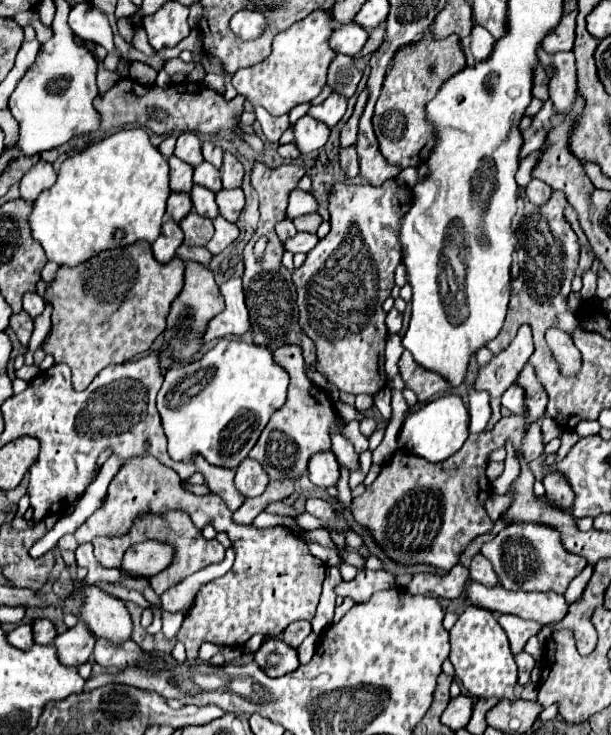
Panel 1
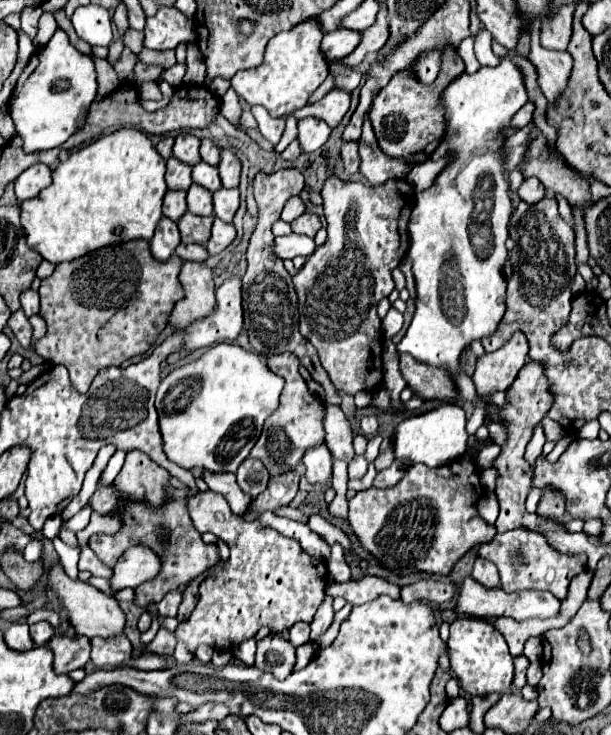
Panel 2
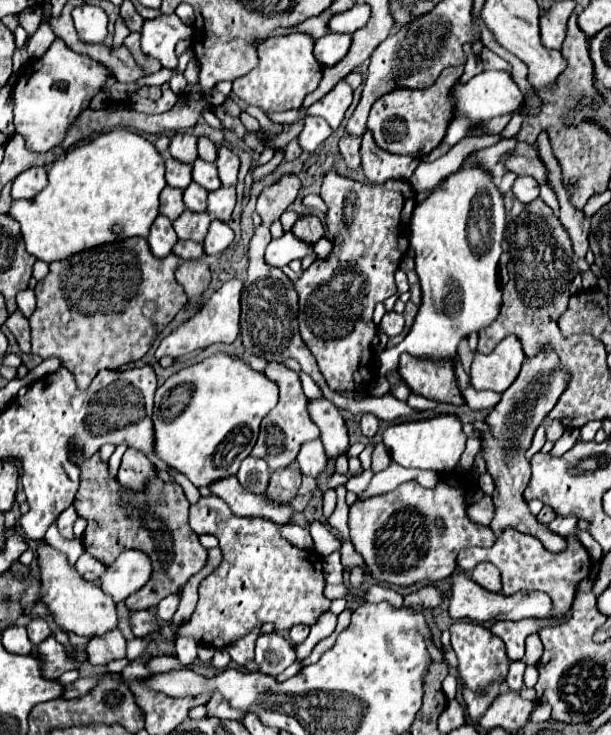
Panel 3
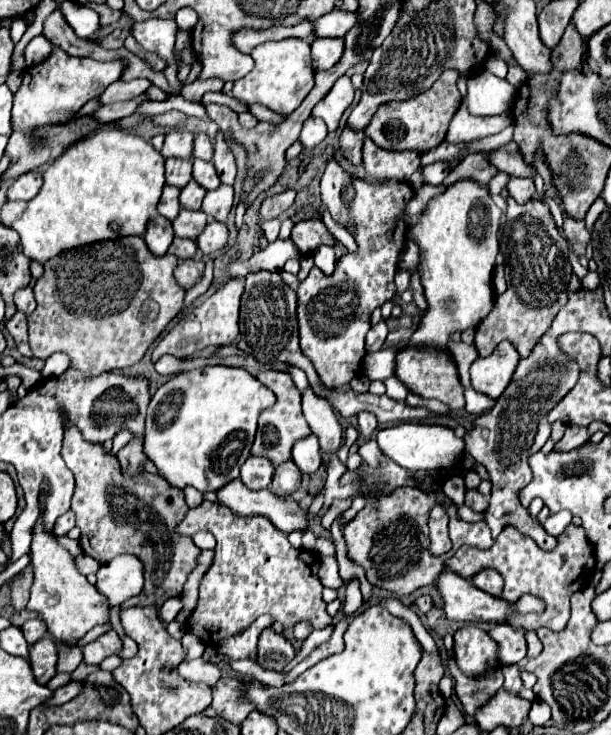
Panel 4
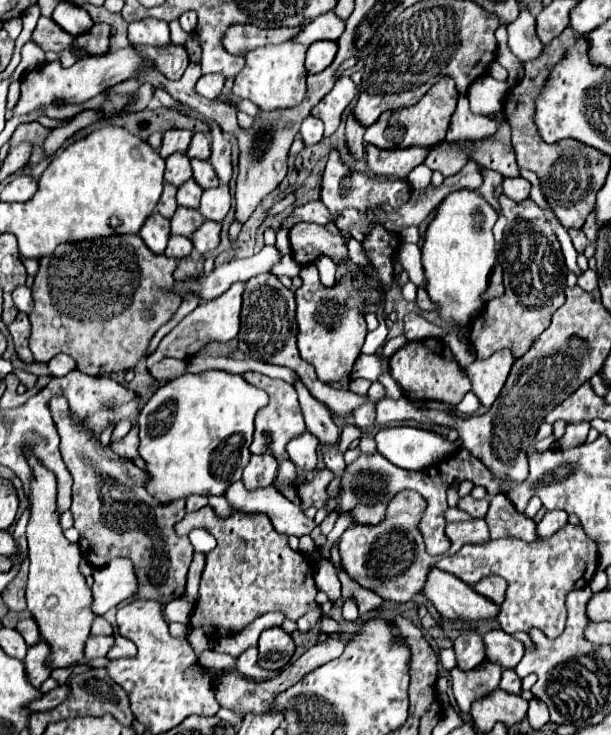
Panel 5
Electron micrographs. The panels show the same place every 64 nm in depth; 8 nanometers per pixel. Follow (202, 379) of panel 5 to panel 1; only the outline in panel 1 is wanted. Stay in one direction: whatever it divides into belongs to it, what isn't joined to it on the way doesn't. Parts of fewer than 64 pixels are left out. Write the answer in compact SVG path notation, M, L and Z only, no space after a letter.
M226 338L218 340L218 344L212 350L208 350L200 360L190 362L182 368L170 368L164 376L164 384L158 392L158 412L168 438L168 454L174 460L188 460L194 454L202 454L210 464L236 468L254 448L270 416L284 406L288 384L290 376L274 360L270 348L258 344L246 344L240 340L226 340Z

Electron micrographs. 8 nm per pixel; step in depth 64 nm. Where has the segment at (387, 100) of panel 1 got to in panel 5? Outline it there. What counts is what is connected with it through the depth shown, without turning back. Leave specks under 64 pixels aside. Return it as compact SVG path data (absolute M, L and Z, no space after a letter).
M444 76L438 84L432 86L432 90L428 94L424 94L420 98L418 104L398 108L398 110L388 110L388 112L380 114L380 118L372 126L366 128L364 142L374 144L378 148L386 148L386 150L410 148L410 146L430 148L434 144L440 144L446 138L446 130L450 124L450 116L456 110L456 102L458 102L456 84L454 84L452 76Z

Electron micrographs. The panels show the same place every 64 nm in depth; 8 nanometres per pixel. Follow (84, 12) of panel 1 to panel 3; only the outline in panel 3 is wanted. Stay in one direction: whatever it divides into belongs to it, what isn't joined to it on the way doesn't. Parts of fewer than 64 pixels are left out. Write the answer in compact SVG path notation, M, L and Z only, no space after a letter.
M78 6L72 10L78 38L87 43L102 44L108 34L108 16L100 6Z

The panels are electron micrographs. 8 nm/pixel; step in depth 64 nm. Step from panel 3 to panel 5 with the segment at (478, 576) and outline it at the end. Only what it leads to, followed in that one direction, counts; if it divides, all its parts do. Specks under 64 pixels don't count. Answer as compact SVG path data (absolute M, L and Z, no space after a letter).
M484 576L480 582L476 582L474 590L482 592L482 596L490 598L496 604L504 602L504 592L506 592L506 582L500 576Z

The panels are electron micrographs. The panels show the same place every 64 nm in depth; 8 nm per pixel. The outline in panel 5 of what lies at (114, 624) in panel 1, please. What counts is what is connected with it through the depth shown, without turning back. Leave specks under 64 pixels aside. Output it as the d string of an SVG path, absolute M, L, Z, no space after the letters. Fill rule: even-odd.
M30 456L30 464L32 464L32 472L34 472L34 484L32 484L32 494L30 494L30 506L32 506L32 520L28 524L28 548L30 548L30 576L28 576L28 586L26 586L26 600L28 600L28 610L32 612L34 620L40 626L42 638L50 644L52 648L52 656L48 658L48 664L52 668L56 666L70 666L72 662L76 664L90 664L93 668L105 668L110 660L106 657L88 661L84 658L84 642L90 634L90 626L96 618L96 614L92 612L92 588L86 584L84 576L78 570L78 562L80 562L80 548L78 544L72 544L64 538L60 522L58 522L58 514L56 514L56 478L52 476L52 472L48 472L42 464L38 464L32 456ZM50 596L58 598L58 604L54 608L46 608L46 600Z

